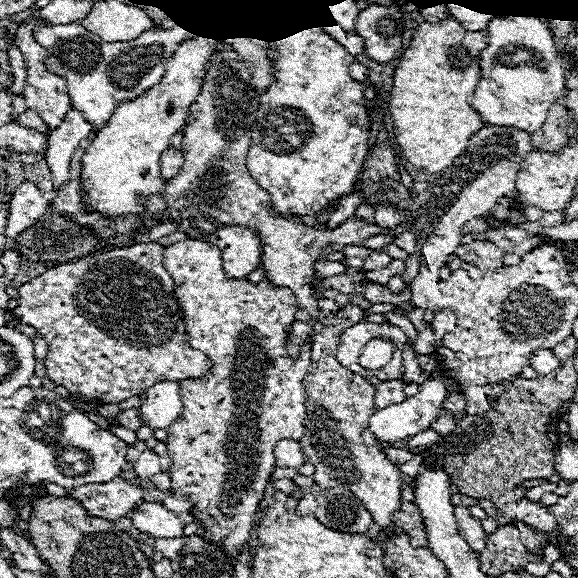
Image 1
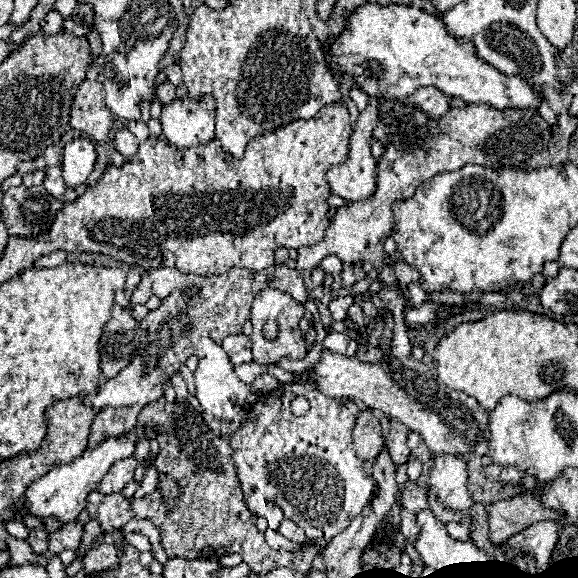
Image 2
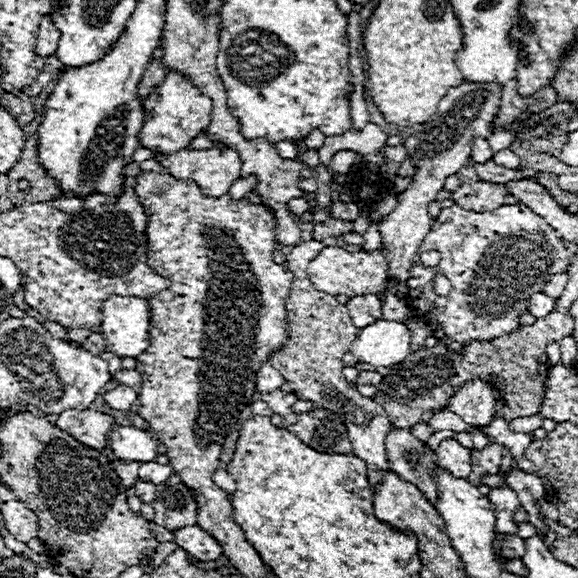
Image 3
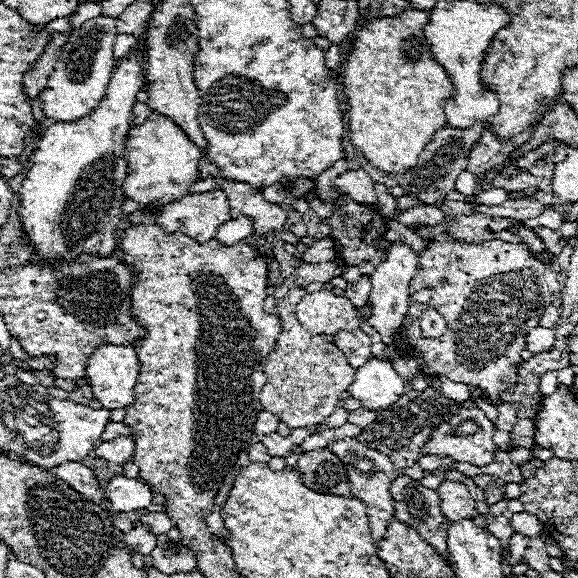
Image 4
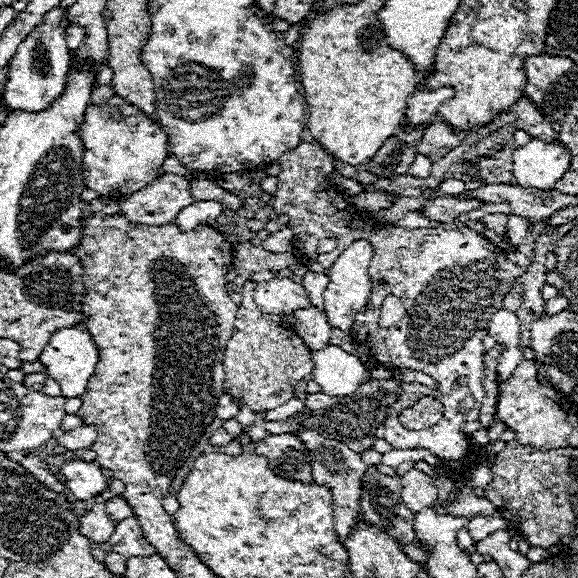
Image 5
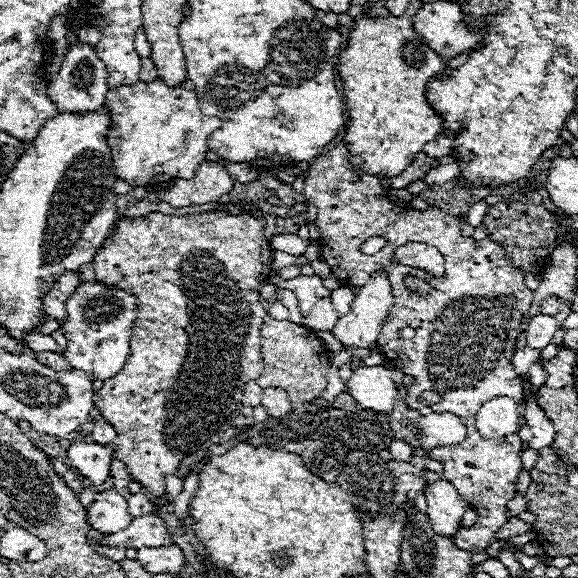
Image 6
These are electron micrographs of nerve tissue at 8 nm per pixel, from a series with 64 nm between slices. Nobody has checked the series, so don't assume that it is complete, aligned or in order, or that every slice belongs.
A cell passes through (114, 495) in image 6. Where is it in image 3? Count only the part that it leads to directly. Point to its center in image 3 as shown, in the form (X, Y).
(145, 491)

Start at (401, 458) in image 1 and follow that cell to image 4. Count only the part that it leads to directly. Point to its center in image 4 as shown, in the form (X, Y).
(362, 418)

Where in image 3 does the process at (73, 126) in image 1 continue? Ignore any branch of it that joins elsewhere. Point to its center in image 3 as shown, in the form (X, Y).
(47, 45)

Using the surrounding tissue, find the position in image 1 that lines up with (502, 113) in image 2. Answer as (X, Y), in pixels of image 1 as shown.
(199, 88)

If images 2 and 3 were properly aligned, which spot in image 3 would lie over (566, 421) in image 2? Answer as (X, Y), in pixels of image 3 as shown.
(486, 0)

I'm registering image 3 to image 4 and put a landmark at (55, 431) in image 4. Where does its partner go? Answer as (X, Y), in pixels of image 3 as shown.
(59, 376)

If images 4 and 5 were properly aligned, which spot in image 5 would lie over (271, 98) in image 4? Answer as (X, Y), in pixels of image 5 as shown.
(230, 85)

